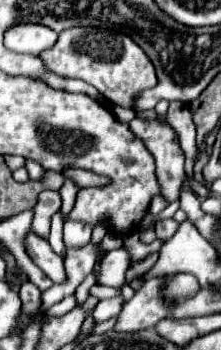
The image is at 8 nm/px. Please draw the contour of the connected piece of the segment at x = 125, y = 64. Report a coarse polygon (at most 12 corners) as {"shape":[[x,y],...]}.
{"shape":[[69,28],[41,54],[131,108],[157,84],[147,54],[123,32]]}

